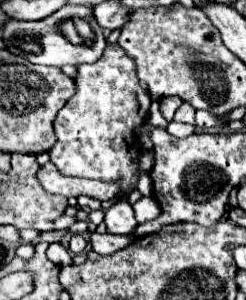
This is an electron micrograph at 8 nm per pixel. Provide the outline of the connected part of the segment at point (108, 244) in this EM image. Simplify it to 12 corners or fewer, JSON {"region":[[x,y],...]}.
{"region":[[91,233],[99,255],[113,255],[133,243],[133,237]]}

